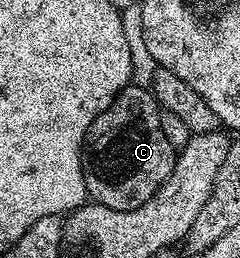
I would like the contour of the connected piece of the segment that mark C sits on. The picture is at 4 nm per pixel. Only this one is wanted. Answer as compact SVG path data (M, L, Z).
M122 88L115 101L87 127L83 177L88 197L113 210L137 210L175 169L177 150L161 131L161 109L146 88Z

